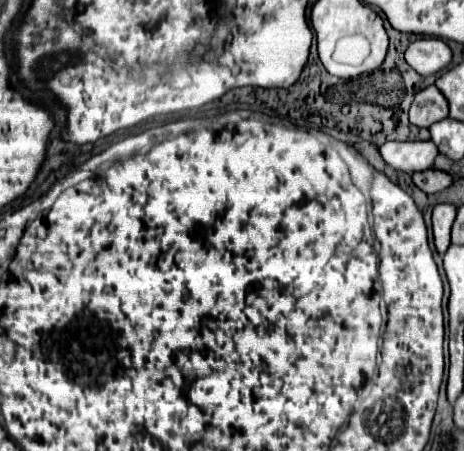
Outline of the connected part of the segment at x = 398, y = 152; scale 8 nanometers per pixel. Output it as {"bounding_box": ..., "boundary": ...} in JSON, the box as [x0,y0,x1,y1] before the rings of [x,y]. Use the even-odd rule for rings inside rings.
{"bounding_box":[379,140,437,174],"boundary":[[[431,140],[425,142],[385,142],[379,148],[383,160],[401,172],[413,174],[419,170],[431,168],[437,158],[437,150]]]}

